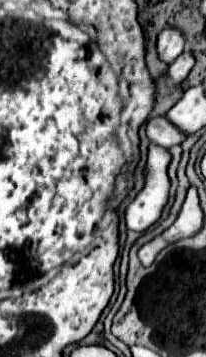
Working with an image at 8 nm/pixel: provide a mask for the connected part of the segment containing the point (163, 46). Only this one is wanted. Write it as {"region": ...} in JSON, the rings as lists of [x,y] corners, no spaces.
{"region":[[[165,29],[165,33],[161,33],[157,39],[157,55],[163,63],[171,65],[185,49],[183,45],[185,39],[181,37],[181,33],[177,33],[177,29]]]}

